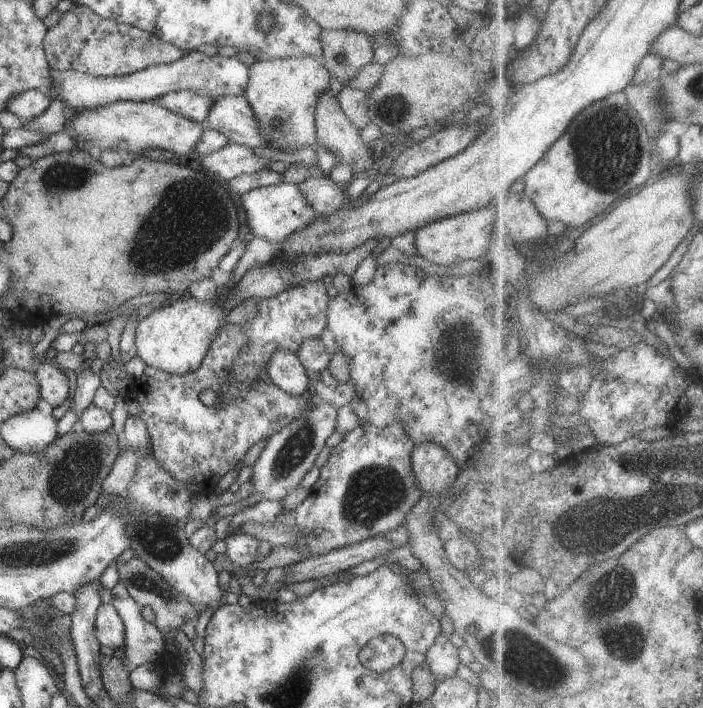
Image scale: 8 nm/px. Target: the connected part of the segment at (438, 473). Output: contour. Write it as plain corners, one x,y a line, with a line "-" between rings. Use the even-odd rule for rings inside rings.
418,444
410,452
410,458
418,486
432,499
446,492
460,474
458,462
440,444

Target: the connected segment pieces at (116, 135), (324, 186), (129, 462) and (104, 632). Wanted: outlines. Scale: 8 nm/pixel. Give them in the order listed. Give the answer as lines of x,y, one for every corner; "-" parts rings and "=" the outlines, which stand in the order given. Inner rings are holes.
116,101
98,108
80,109
68,122
76,132
70,138
80,150
114,149
141,155
149,148
167,150
174,154
188,154
194,151
194,146
200,142
206,127
194,120
178,116
155,102
134,101
=
310,177
298,184
298,188
308,204
321,215
334,214
350,200
345,187
332,182
330,177
=
128,447
126,450
122,450
122,454
112,464
112,470
101,482
100,490
106,496
126,494
128,485
136,476
136,470
138,470
138,456
136,456
136,452
132,452
132,448
=
111,602
101,603
96,610
94,628
96,628
96,638
102,646
114,648
117,654
124,648
124,623

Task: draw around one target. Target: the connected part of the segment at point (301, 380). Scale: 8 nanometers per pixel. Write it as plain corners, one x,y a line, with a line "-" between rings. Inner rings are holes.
276,350
270,358
266,373
269,380
288,394
304,394
310,389
308,373
294,352

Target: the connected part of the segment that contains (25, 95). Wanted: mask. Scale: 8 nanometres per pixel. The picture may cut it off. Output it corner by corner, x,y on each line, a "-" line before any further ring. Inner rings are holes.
32,89
16,94
8,100
5,110
18,116
23,122
40,116
50,106
51,96
41,89

